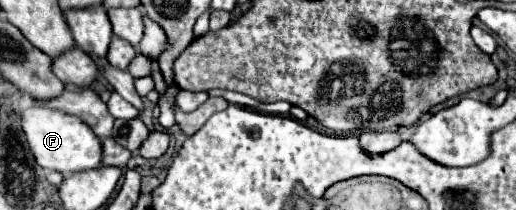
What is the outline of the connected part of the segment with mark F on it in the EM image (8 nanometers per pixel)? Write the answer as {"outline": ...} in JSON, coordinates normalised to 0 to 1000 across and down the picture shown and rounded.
{"outline":[[[64,500],[41,538],[41,595],[52,643],[60,729],[79,795],[114,814],[122,833],[200,795],[196,662],[184,652],[184,633],[176,633],[176,614],[169,614],[169,595],[161,595],[161,576],[153,576],[149,557]]]}

